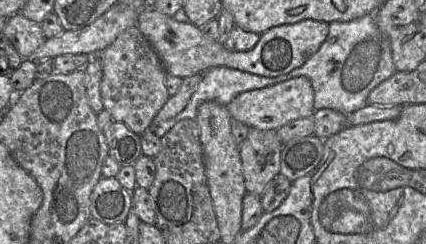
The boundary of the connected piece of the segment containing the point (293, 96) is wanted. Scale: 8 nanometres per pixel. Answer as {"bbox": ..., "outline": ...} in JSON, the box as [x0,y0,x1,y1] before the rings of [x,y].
{"bbox":[226,76,314,130],"outline":[[[299,76],[272,86],[240,93],[226,107],[232,119],[250,128],[277,130],[292,121],[313,116],[314,90],[307,77]]]}

